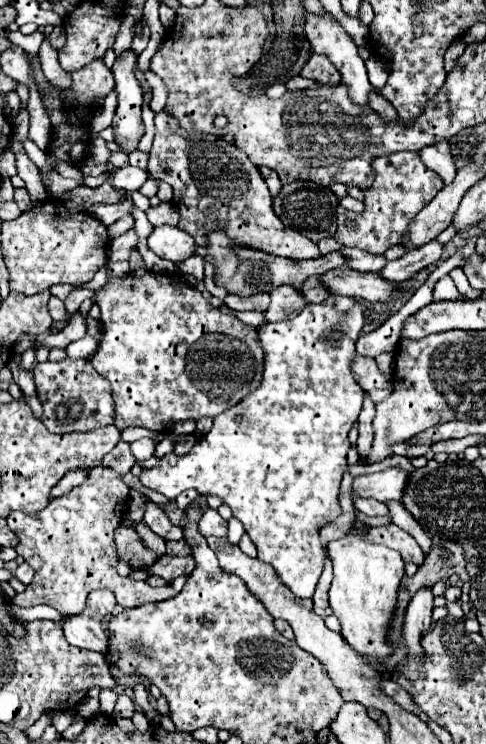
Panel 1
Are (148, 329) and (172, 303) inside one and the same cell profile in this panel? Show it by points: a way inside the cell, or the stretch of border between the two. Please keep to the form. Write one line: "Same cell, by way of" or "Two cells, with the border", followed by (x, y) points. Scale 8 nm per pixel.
Same cell, by way of (155, 312)

